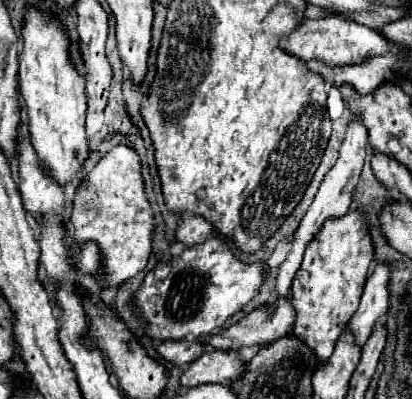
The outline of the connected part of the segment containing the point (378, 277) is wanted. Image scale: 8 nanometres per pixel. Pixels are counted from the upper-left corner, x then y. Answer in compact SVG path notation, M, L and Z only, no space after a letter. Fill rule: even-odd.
M376 262L372 276L364 286L364 294L358 310L348 322L348 330L354 336L356 346L364 346L372 334L372 328L380 316L388 310L388 280L390 268L386 262Z

